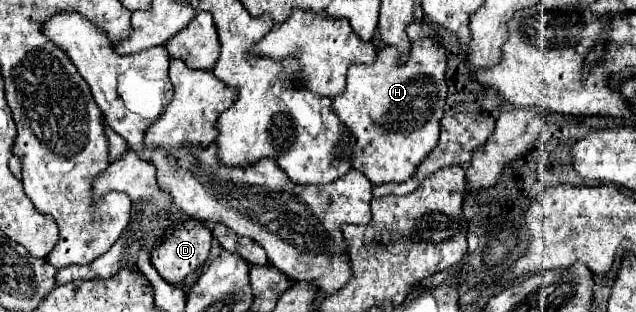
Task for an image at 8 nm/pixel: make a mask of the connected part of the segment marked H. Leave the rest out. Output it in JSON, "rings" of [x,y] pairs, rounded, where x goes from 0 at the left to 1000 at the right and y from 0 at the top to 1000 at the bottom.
{"rings":[[[648,71],[642,115],[648,122],[648,179],[635,212],[623,199],[623,160],[601,154],[585,205],[553,205],[547,218],[547,276],[544,288],[522,314],[522,346],[535,391],[541,397],[547,436],[535,455],[531,487],[541,506],[550,506],[553,538],[575,558],[585,590],[607,590],[607,583],[638,583],[651,564],[660,519],[676,500],[676,487],[689,462],[689,391],[698,359],[701,321],[701,167],[689,141],[682,96],[673,77]]]}

